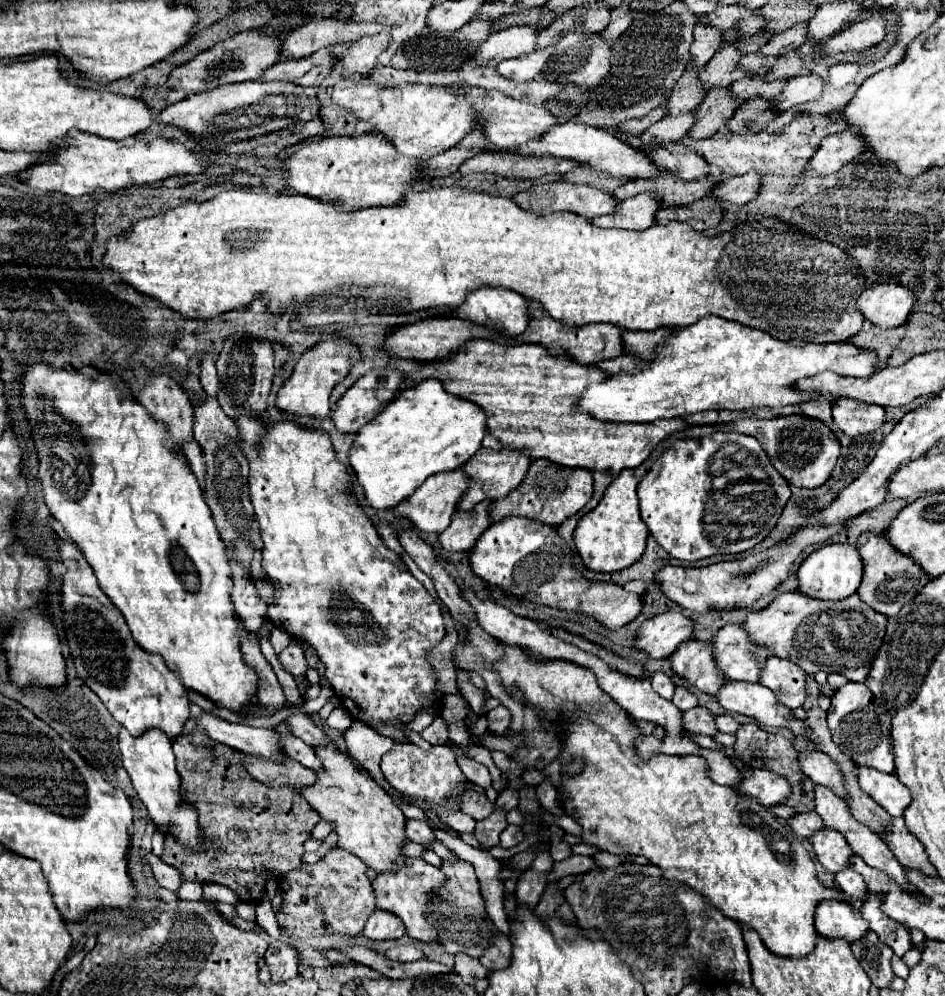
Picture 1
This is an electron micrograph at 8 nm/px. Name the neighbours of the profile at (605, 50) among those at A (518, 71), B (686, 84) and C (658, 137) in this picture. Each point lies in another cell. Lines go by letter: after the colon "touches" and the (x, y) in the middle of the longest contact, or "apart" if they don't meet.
A: touches (547, 61)
B: apart
C: apart

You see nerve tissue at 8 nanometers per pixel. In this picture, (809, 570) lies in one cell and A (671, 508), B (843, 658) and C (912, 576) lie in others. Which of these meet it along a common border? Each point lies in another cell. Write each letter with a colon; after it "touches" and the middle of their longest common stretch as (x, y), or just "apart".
A: apart
B: touches (820, 598)
C: touches (863, 566)

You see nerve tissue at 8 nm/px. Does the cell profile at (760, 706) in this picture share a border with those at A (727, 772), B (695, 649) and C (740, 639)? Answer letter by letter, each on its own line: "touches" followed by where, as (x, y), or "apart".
A: apart
B: touches (720, 687)
C: touches (744, 681)

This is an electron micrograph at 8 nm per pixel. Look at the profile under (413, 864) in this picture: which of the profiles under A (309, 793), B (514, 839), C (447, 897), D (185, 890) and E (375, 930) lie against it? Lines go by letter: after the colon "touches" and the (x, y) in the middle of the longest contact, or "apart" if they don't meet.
A: touches (393, 865)
B: apart
C: touches (427, 903)
D: apart
E: touches (394, 915)

